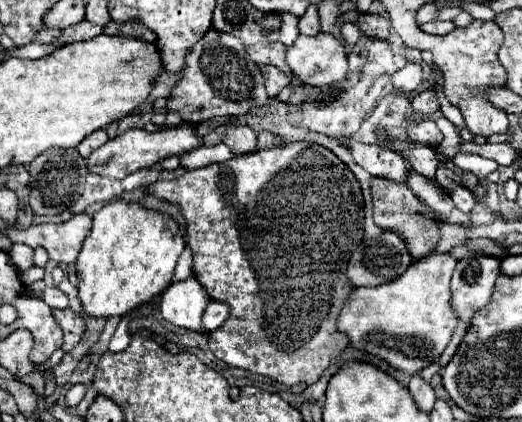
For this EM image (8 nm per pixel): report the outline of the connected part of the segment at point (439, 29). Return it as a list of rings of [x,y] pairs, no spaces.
[[[438,20],[426,22],[426,24],[422,24],[420,28],[422,28],[424,32],[430,32],[430,34],[450,34],[450,32],[456,30],[456,26],[454,26],[452,22],[438,22]]]

